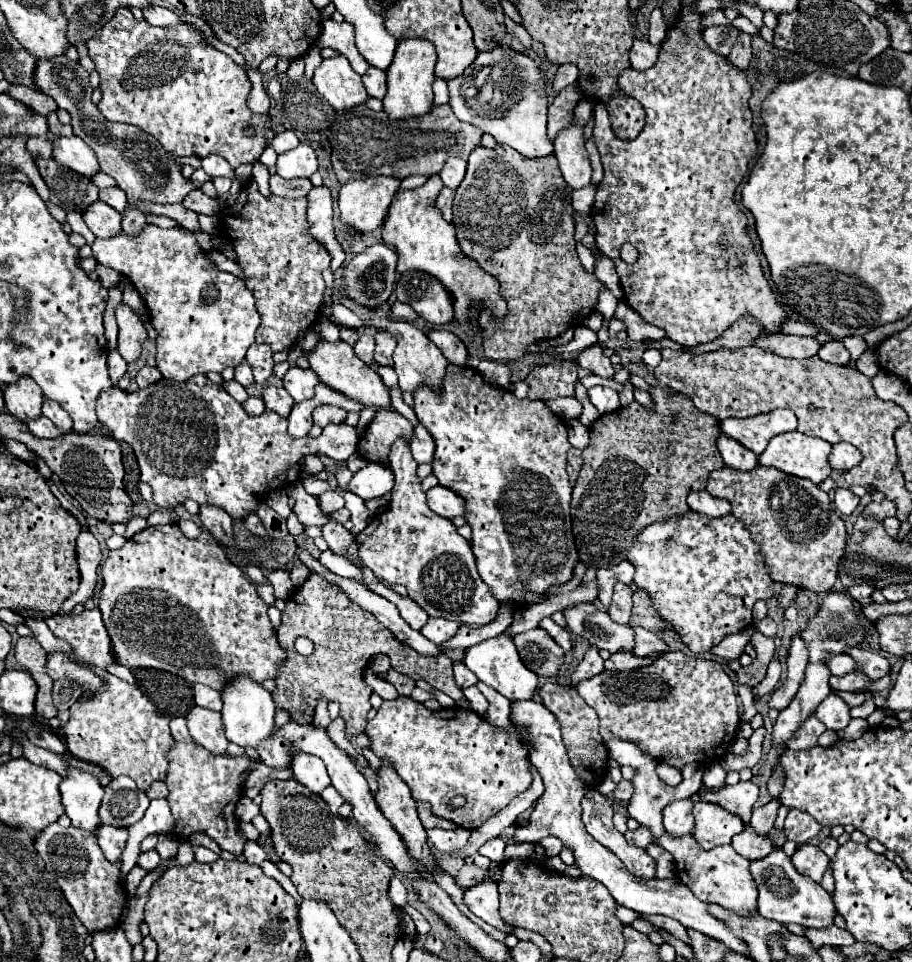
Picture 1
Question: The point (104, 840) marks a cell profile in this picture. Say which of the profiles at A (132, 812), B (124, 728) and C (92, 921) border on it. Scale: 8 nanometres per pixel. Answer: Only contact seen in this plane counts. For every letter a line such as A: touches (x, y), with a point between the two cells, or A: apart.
A: touches (114, 825)
B: apart
C: touches (102, 851)

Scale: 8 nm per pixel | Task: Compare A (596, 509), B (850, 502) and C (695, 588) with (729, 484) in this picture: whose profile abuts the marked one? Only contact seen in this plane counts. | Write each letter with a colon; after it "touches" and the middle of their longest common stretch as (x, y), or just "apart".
A: touches (710, 473)
B: touches (835, 508)
C: touches (757, 543)

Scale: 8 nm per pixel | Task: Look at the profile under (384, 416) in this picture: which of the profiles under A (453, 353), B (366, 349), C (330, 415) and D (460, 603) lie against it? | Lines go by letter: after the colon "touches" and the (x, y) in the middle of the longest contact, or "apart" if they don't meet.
A: apart
B: apart
C: apart
D: touches (391, 446)

